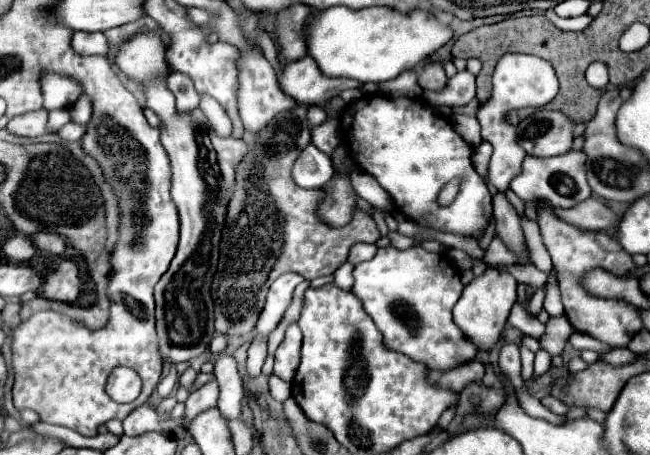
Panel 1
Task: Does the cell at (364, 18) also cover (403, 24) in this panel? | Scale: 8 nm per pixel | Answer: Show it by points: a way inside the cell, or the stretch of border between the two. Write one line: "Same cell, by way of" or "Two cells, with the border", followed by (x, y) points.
Same cell, by way of (380, 24)

